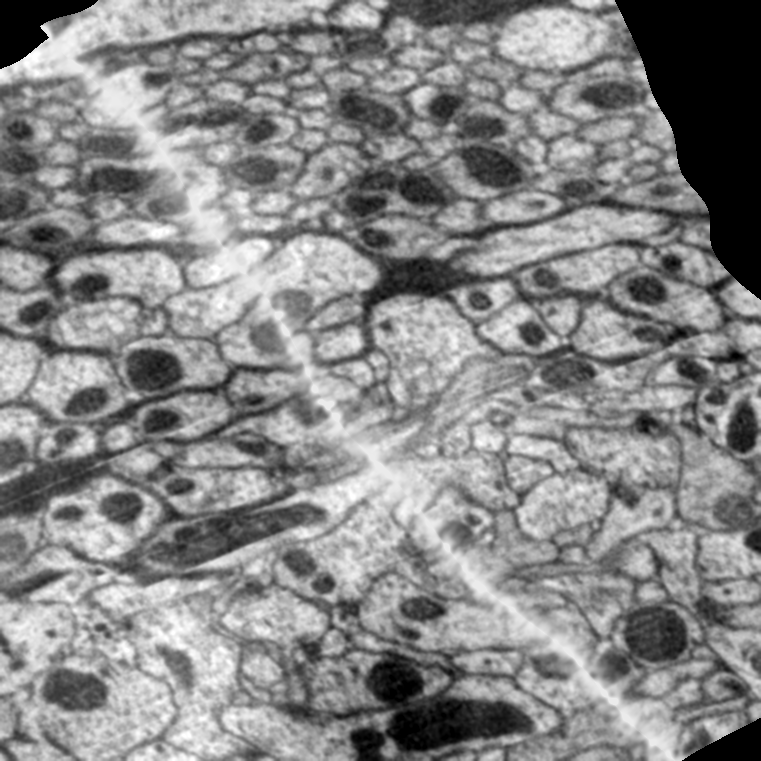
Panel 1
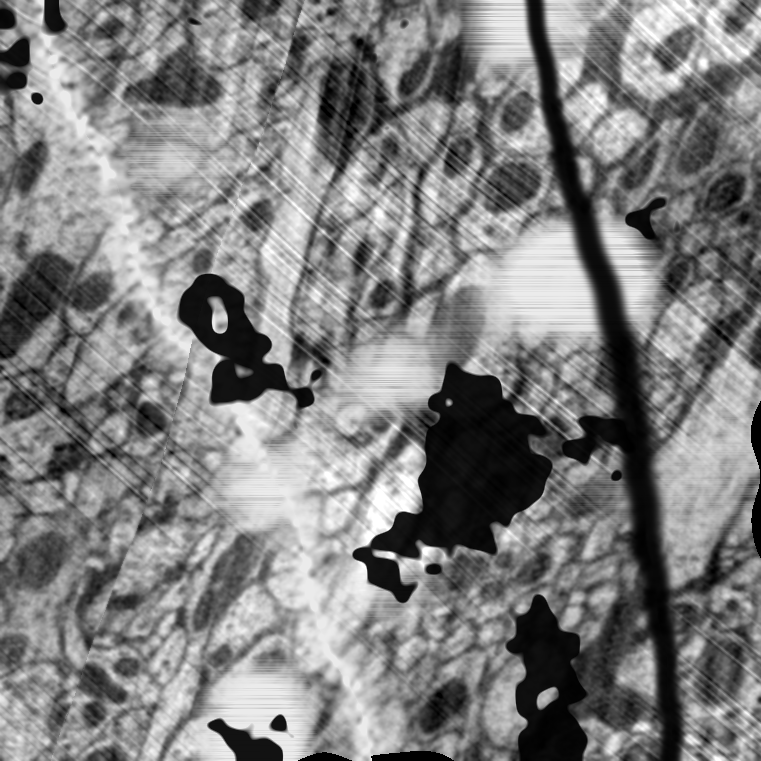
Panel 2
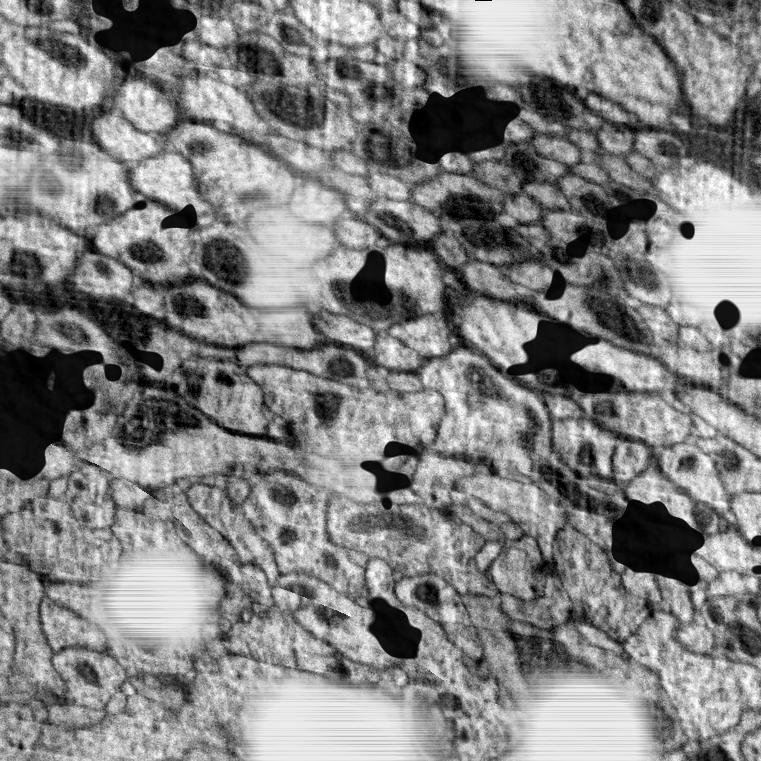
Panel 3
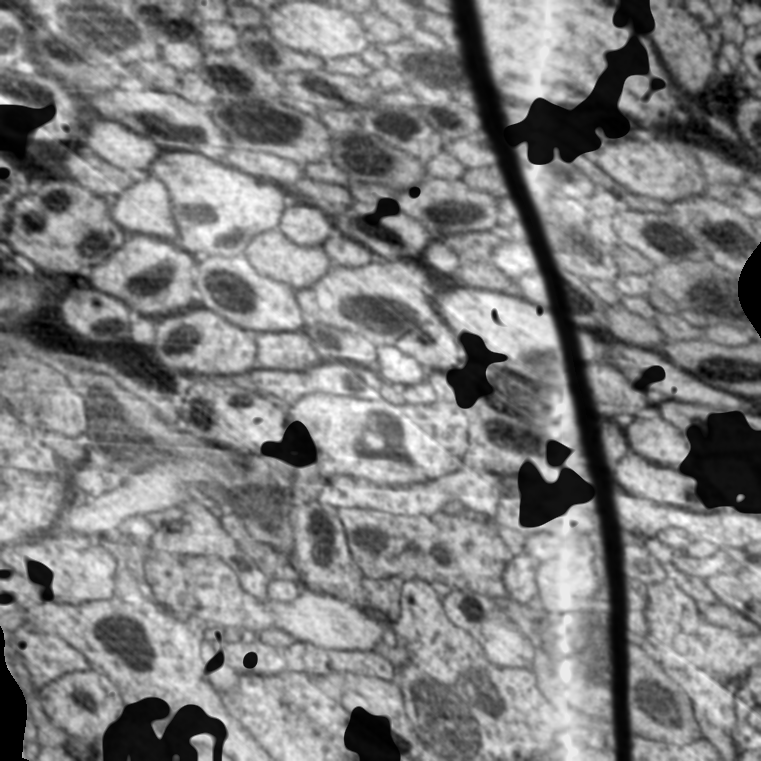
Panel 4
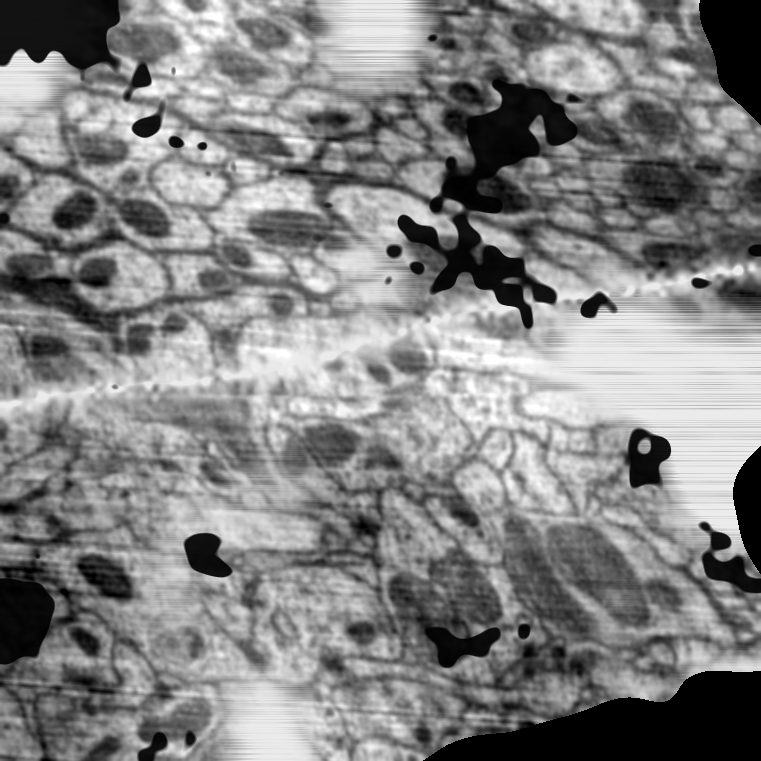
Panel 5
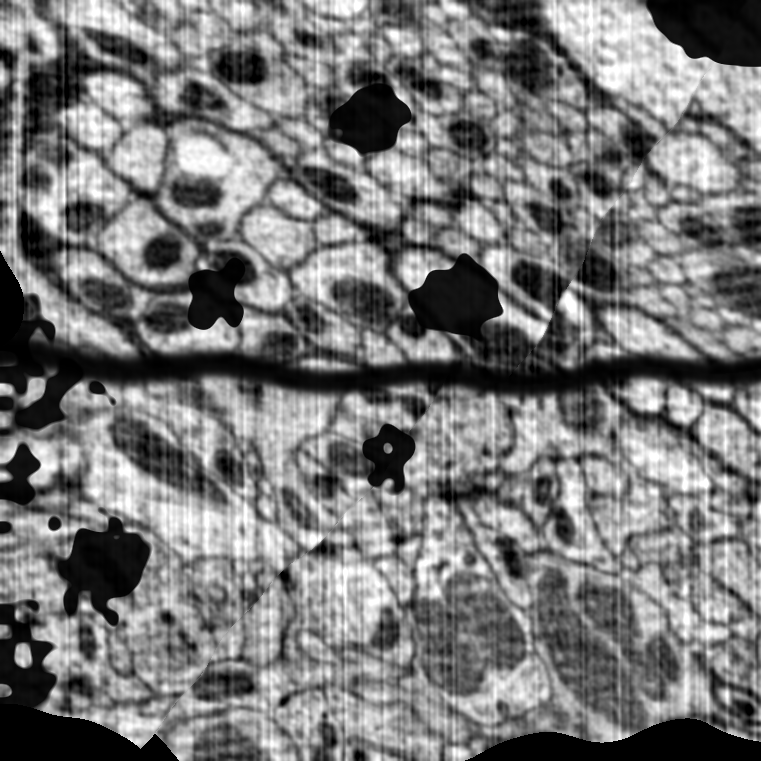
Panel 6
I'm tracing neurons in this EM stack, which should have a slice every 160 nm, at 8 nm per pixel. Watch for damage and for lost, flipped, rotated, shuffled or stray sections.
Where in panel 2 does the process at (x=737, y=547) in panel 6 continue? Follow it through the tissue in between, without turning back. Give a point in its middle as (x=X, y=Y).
(x=19, y=705)

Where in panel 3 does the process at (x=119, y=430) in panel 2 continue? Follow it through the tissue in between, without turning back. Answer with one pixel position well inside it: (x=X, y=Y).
(x=501, y=715)

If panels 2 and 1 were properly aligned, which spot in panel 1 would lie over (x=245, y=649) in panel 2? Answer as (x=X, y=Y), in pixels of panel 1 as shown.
(x=636, y=318)

